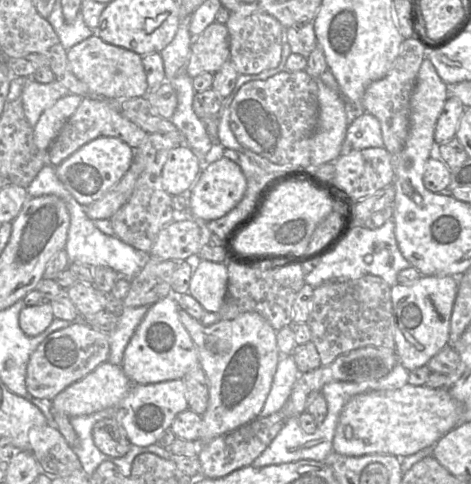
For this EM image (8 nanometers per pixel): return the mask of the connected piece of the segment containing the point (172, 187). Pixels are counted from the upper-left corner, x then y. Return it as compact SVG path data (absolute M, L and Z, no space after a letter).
M185 143L173 148L162 169L162 186L171 196L188 193L198 179L199 159Z

